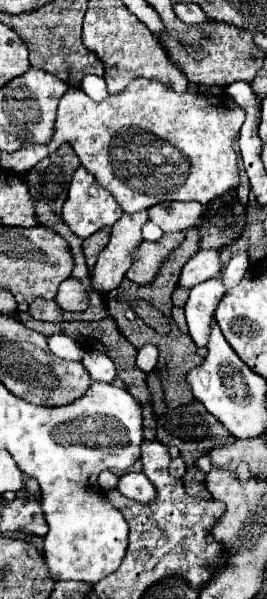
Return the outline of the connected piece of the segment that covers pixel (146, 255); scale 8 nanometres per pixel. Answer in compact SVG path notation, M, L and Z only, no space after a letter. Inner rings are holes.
M178 232L178 234L164 234L164 238L160 238L158 242L144 240L134 254L134 262L126 272L126 278L136 284L152 282L158 268L162 266L162 260L166 260L166 256L184 240L184 236L186 232Z

